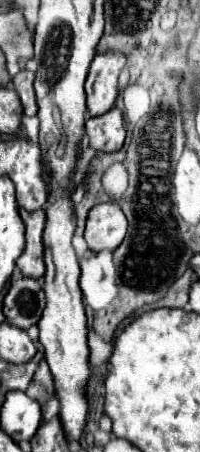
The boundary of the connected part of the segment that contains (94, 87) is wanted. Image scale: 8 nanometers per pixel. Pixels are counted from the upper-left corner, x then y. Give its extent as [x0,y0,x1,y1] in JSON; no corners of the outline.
[86,53,126,117]

